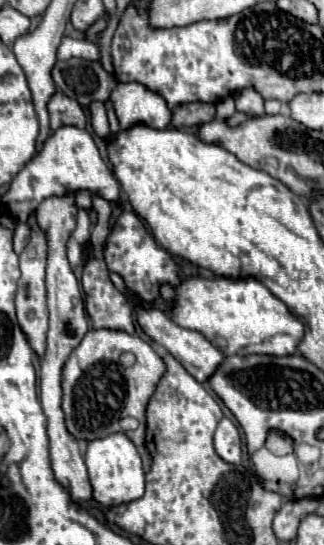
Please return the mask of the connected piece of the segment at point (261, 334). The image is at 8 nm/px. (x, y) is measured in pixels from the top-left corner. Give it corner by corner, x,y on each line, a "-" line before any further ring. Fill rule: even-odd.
190,277
184,279
182,285
176,287
178,299
174,303
174,315
172,319
180,323
186,329
200,331
216,349
220,349
224,355
276,355
286,357
294,355
298,351
298,343
304,339
304,325
298,317
294,317
288,307
274,297
262,283
256,279
202,279
202,277

